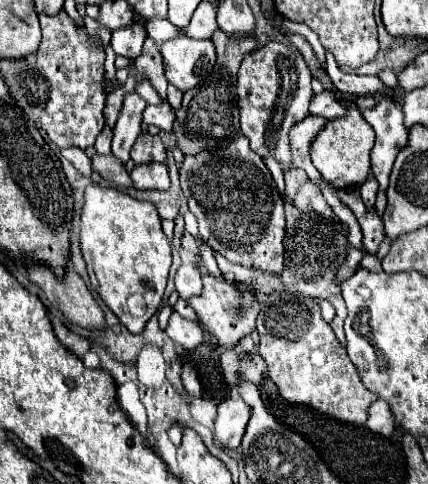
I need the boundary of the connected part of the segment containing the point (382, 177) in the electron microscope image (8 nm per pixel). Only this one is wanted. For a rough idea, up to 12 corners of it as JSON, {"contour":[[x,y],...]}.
{"contour":[[382,100],[362,114],[376,132],[370,152],[380,188],[408,142],[404,112]]}

